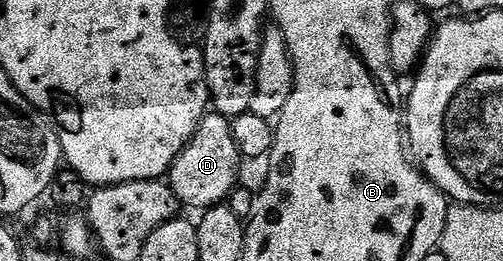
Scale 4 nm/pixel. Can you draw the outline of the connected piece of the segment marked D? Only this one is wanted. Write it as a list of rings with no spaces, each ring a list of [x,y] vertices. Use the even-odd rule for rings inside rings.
[[[209,112],[170,168],[171,191],[175,193],[179,203],[184,207],[192,206],[196,212],[222,206],[240,185],[239,162],[241,163],[241,155],[237,148],[237,140],[233,140],[231,119],[224,114]]]

